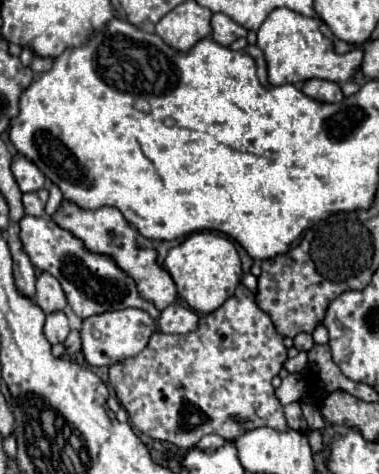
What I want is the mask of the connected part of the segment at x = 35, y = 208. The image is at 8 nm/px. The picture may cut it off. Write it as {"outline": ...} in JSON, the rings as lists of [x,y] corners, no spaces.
{"outline":[[[38,190],[22,196],[24,210],[28,216],[44,216],[44,206],[48,200],[48,190]]]}

